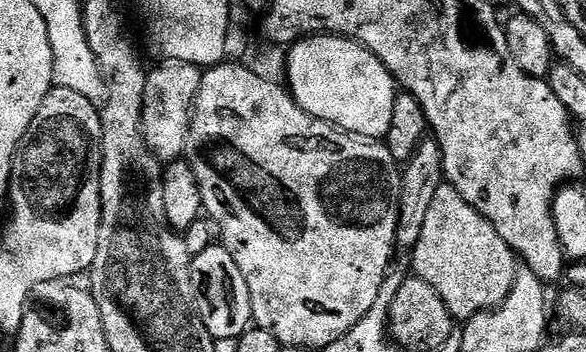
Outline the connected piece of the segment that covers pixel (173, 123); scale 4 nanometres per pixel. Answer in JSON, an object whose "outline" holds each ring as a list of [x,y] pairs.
{"outline":[[[164,62],[162,64],[156,65],[156,67],[157,68],[155,71],[152,69],[150,73],[148,73],[147,79],[145,80],[145,92],[143,93],[143,110],[139,120],[139,131],[142,134],[143,144],[147,147],[150,157],[152,159],[160,158],[160,160],[163,161],[163,164],[170,164],[176,161],[176,159],[178,159],[183,153],[183,141],[187,139],[191,128],[191,112],[195,100],[195,93],[197,92],[197,88],[199,87],[201,80],[203,79],[203,75],[201,73],[200,67],[190,66],[184,62]]]}

